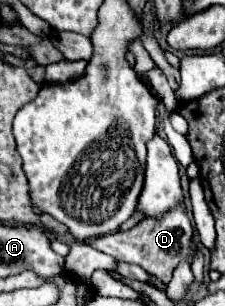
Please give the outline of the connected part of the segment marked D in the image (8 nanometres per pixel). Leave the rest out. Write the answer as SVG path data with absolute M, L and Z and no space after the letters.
M181 202L173 210L163 214L161 218L145 218L127 232L115 232L115 234L93 238L93 240L89 240L89 246L113 256L115 260L137 264L137 266L145 268L151 276L155 276L163 284L167 284L171 280L175 266L191 254L191 248L189 248L191 236L193 236L193 226L187 216L185 204Z

